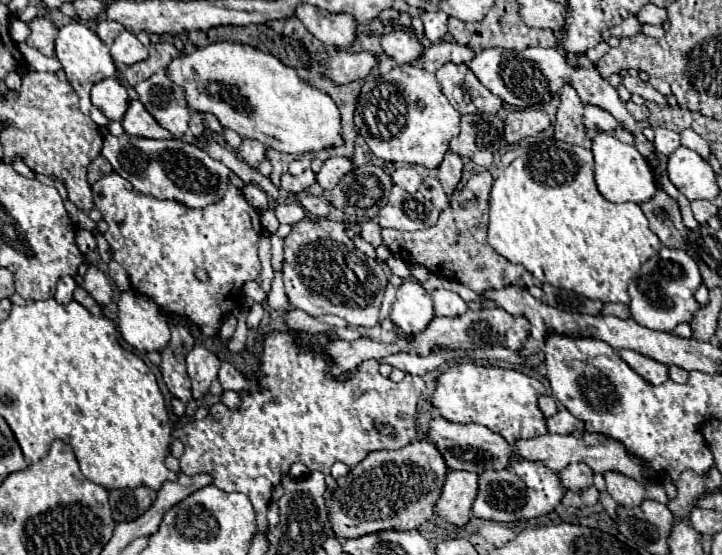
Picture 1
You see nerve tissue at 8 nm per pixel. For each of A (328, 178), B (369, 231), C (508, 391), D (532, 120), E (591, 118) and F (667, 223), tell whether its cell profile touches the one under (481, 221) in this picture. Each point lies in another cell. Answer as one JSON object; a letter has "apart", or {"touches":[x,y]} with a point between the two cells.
{"A":"apart","B":{"touches":[381,236]},"C":"apart","D":"apart","E":"apart","F":"apart"}

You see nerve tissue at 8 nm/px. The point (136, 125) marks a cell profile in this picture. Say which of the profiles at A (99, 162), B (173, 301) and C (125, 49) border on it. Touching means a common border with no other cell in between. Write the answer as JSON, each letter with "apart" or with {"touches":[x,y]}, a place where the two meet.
{"A":"apart","B":"apart","C":"apart"}

